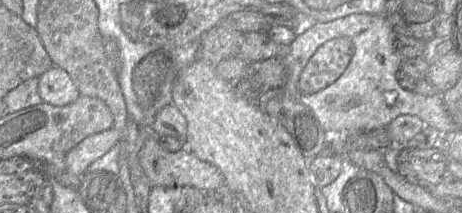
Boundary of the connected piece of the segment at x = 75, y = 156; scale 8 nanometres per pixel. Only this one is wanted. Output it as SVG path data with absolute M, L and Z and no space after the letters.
M111 127L86 137L67 153L67 170L82 176L91 163L106 154L124 136L125 131Z

